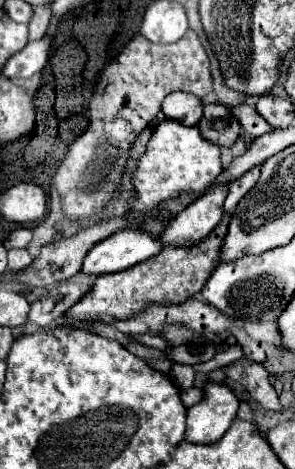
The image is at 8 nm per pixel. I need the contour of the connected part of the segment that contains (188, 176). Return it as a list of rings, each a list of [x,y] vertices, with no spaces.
[[[165,119],[159,123],[149,139],[147,153],[139,159],[137,171],[133,173],[133,183],[139,193],[139,181],[145,185],[149,197],[153,201],[133,201],[131,211],[155,211],[165,199],[177,197],[181,191],[195,191],[201,193],[213,179],[221,173],[221,159],[219,159],[219,147],[213,147],[213,143],[205,141],[197,127],[185,127],[173,119]]]

